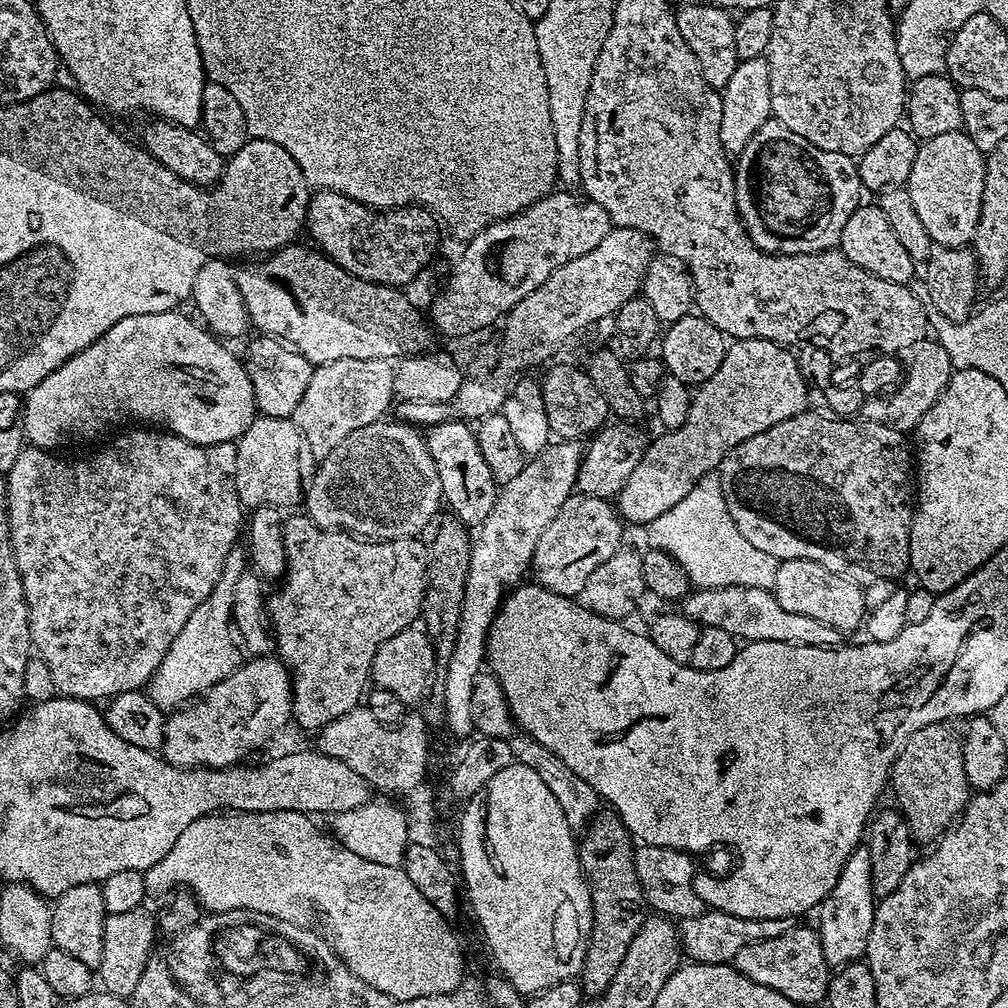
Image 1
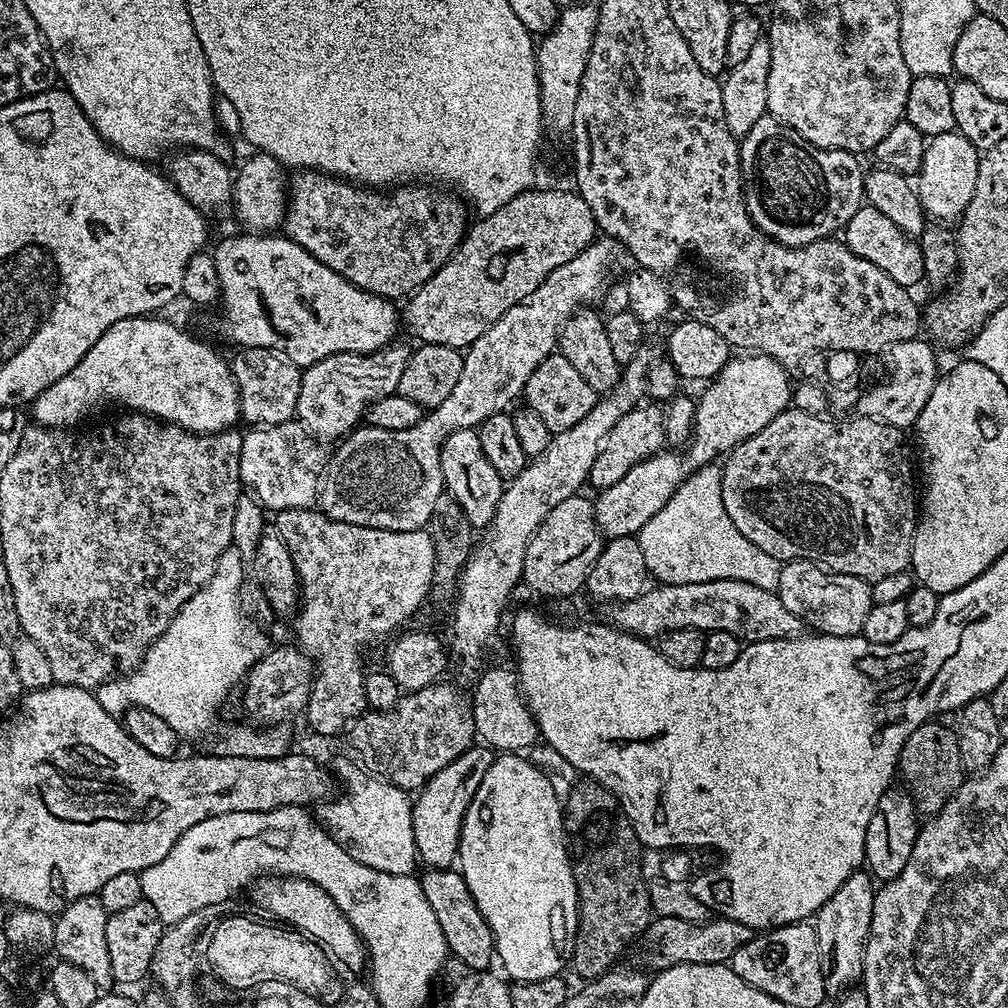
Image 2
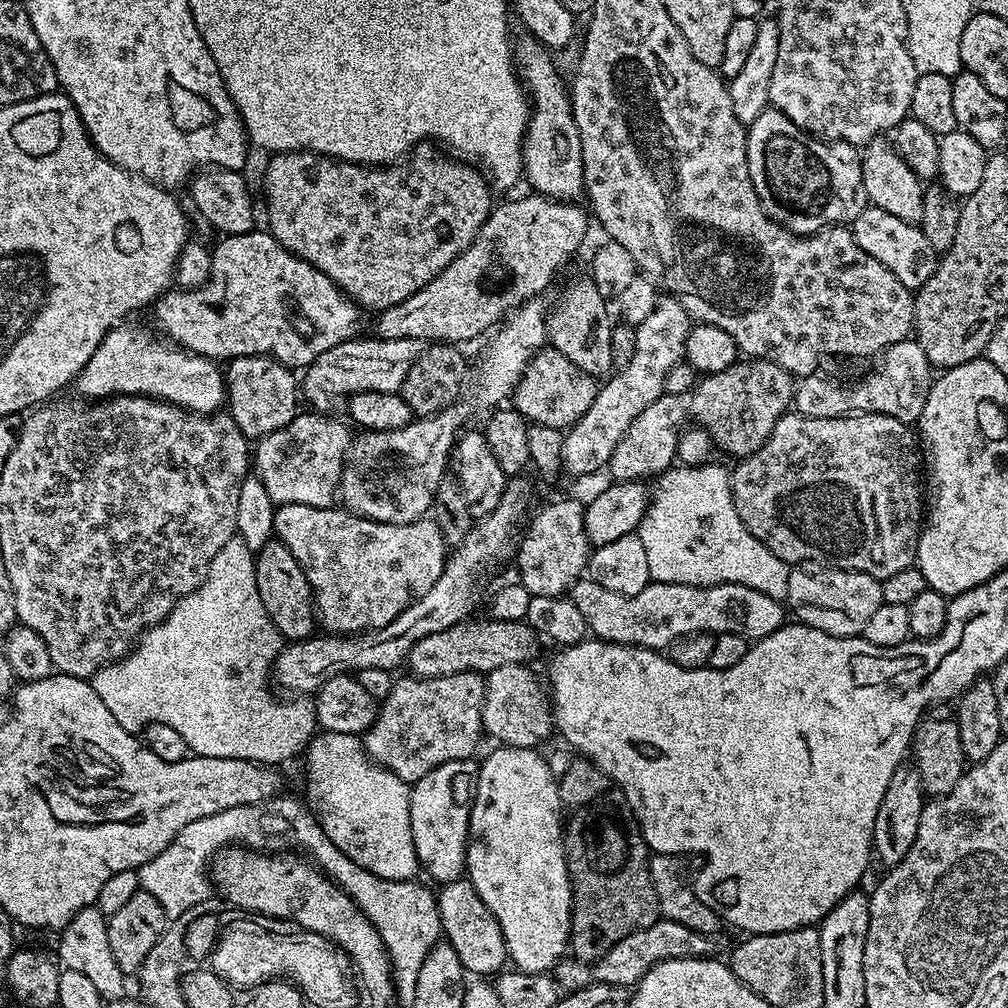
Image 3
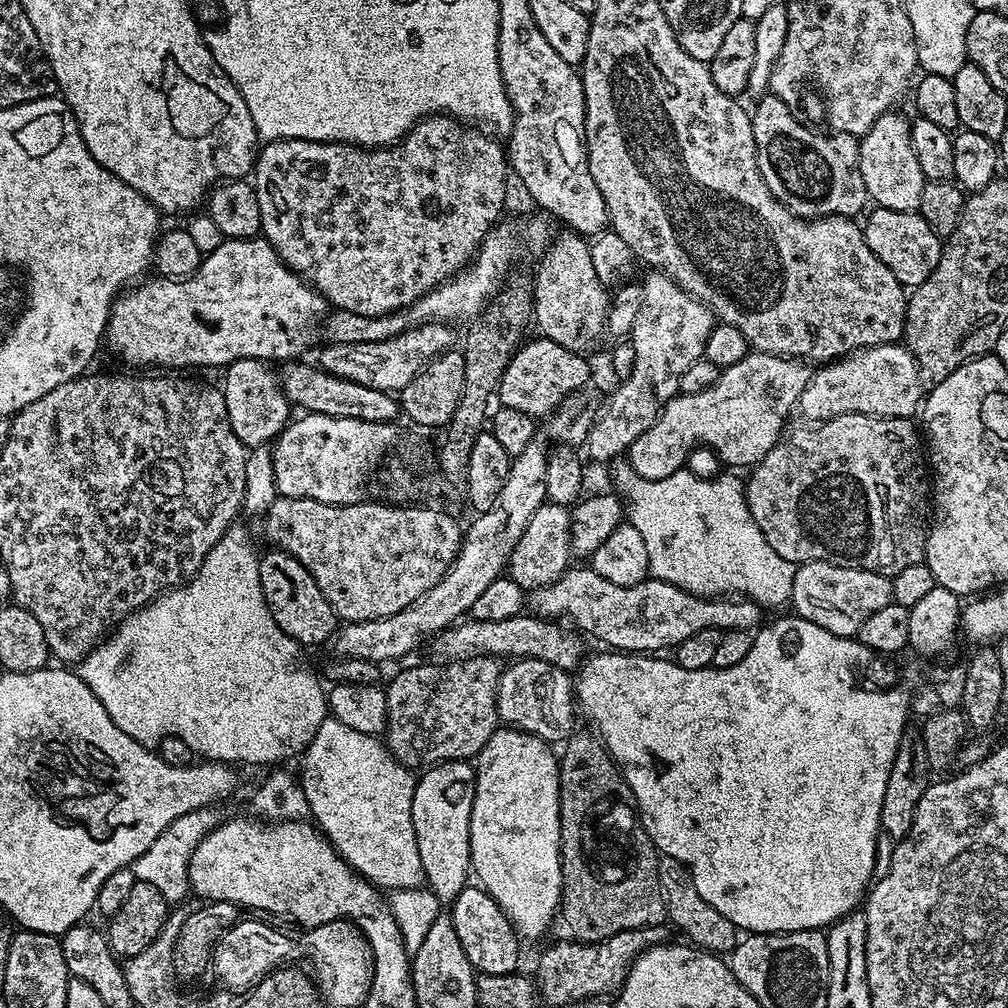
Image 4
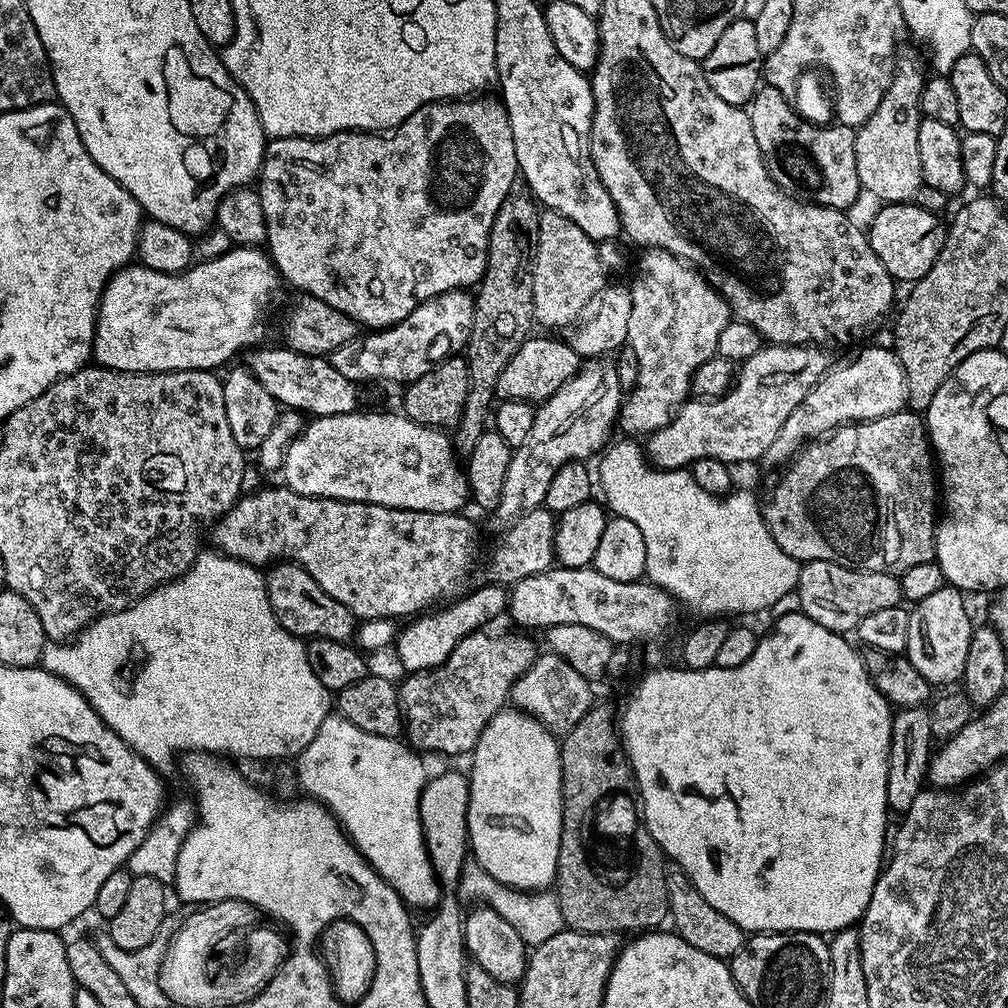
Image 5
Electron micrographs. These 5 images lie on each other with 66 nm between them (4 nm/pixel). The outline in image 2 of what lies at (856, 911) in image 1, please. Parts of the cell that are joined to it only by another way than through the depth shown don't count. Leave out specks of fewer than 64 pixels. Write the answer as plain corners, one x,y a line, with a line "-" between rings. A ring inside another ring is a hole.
867,871
855,872
816,911
814,927
818,934
818,954
822,962
824,990
829,997
836,998
848,992
863,977
864,947
870,934
876,889
877,885

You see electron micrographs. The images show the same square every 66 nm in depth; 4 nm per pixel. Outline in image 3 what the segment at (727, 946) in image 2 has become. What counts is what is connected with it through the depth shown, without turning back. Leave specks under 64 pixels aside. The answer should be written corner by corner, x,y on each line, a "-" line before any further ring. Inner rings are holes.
659,919
654,926
646,926
642,930
634,930
615,944
601,960
588,963
575,958
565,958
556,965
554,975
557,984
565,993
576,992
591,984
616,984
620,988
628,988
639,984
645,974
658,962
670,958
686,958
687,956
703,956
712,958
720,948
716,936
698,934
698,930
690,930
690,926
682,926
682,922

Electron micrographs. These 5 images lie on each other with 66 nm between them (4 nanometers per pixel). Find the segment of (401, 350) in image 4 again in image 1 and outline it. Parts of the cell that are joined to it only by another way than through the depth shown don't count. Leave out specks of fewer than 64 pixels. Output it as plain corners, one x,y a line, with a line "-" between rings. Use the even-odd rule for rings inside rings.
342,358
338,362
321,364
313,367
310,384
306,386
306,392
302,394
302,402
294,406
294,414
290,418
299,430
303,443
316,458
323,458
342,442
354,430
362,430
362,426
370,426
385,419
384,411
391,409
394,404
392,394
392,369
393,361
382,358

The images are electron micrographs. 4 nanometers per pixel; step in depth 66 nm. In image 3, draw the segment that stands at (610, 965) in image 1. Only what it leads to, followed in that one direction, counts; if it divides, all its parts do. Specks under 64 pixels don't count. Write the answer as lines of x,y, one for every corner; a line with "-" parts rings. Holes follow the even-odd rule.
576,758
571,761
569,768
559,777
560,785
560,802
563,811
566,813
566,819
562,824
564,833
564,860
568,863
568,877
572,880
572,935
570,937
570,952
577,960
585,962
595,962
601,960
612,947
618,942
622,942
622,938
626,938
626,934
630,934
634,930
642,930
646,926
654,926
656,920
661,919
660,907
658,906
658,894
654,890
654,882
650,878
650,849
648,843
645,842
643,834
640,832
640,823
636,820
636,815
632,813
632,807
626,802
626,798
622,794
619,786
613,786
606,773
593,764
587,758

